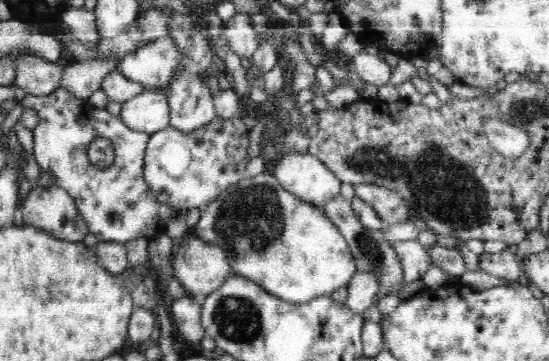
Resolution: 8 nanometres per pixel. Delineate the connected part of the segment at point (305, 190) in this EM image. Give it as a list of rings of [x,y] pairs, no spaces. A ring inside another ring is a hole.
[[[307,153],[283,154],[275,166],[274,176],[285,190],[316,207],[340,194],[342,182],[339,178]]]

